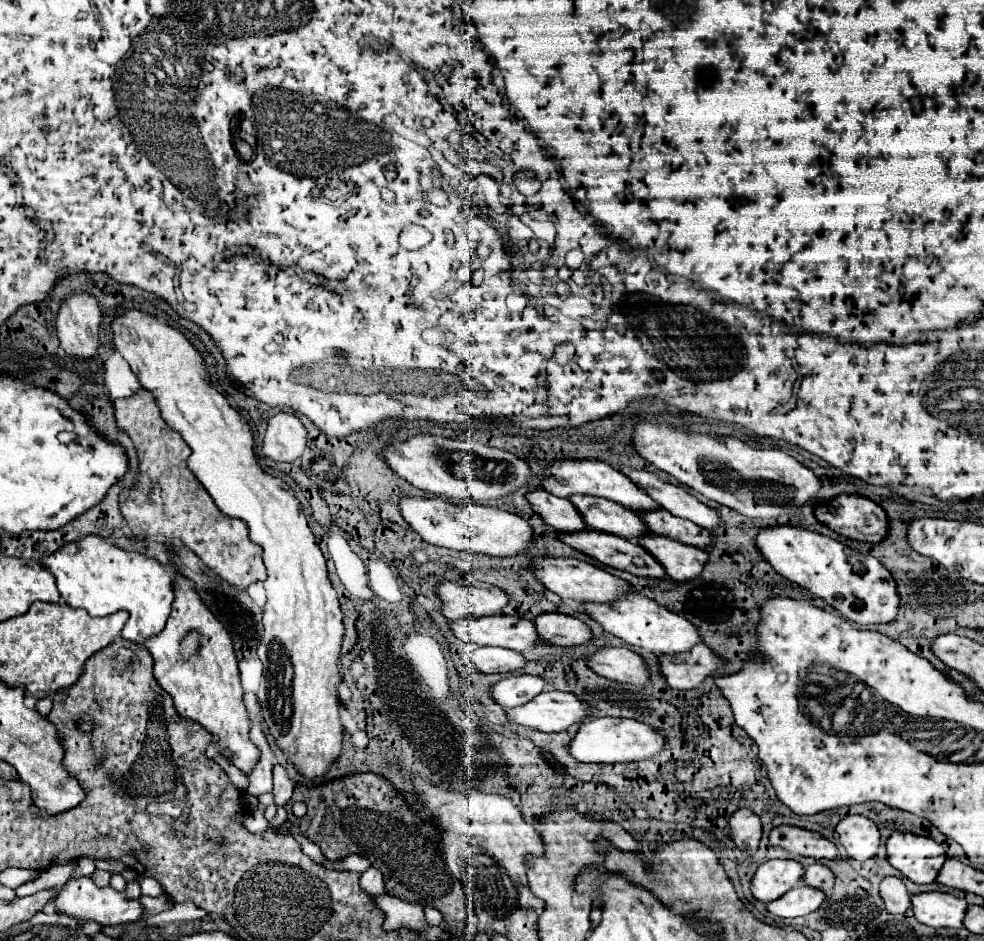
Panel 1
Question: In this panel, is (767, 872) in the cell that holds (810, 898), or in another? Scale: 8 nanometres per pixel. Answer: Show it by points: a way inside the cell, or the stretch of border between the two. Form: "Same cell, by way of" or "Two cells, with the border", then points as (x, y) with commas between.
Two cells, with the border (767, 904), (775, 901), (778, 897), (782, 897), (784, 893), (790, 892), (790, 889), (801, 885), (803, 882)

